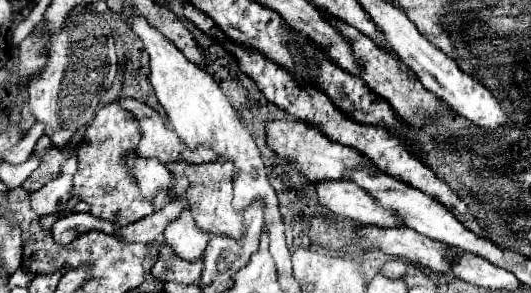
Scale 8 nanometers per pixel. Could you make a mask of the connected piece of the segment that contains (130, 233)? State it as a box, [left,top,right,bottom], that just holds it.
[117,199,189,245]

